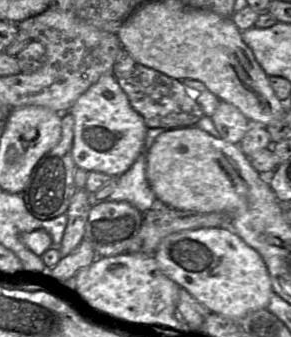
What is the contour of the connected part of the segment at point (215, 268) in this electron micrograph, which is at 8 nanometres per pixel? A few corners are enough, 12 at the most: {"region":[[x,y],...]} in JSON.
{"region":[[231,228],[166,236],[163,273],[211,313],[241,319],[274,294]]}

